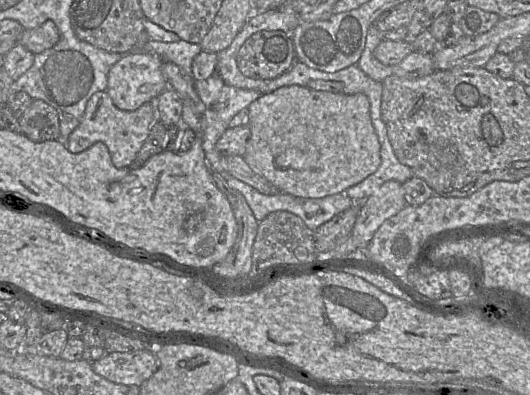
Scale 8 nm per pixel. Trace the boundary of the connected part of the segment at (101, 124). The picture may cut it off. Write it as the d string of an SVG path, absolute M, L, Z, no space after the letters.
M106 91L96 92L87 101L83 118L69 135L66 146L71 153L77 154L96 142L102 142L107 146L112 163L116 168L129 168L156 120L157 99L146 102L135 111L122 111L113 104Z

